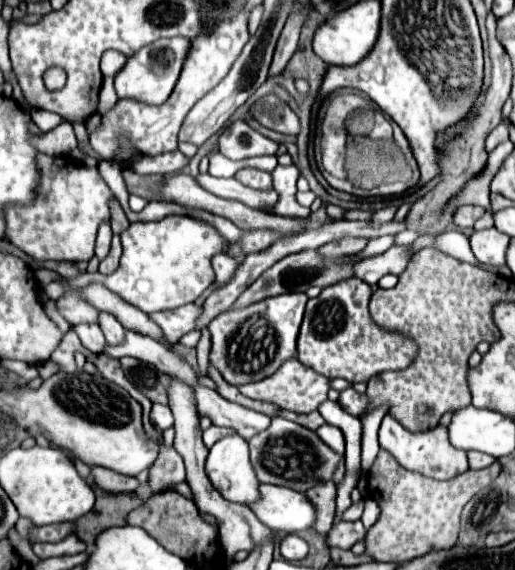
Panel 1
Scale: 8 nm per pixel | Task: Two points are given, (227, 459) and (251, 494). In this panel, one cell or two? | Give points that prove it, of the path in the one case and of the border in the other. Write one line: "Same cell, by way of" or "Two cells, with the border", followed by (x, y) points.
Same cell, by way of (241, 477)

